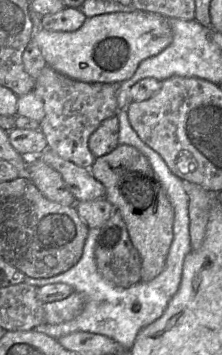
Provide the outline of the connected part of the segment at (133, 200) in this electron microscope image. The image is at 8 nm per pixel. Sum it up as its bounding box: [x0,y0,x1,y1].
[89,144,174,281]

